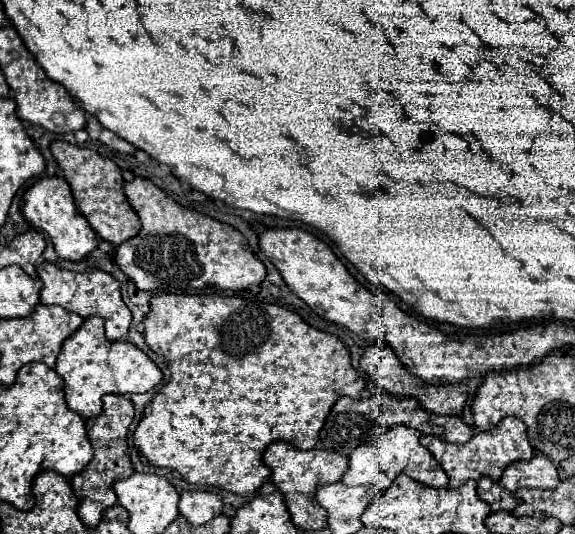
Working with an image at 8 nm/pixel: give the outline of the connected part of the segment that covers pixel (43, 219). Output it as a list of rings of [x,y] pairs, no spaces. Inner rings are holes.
[[[44,177],[44,179],[36,181],[24,193],[24,203],[20,207],[20,213],[24,215],[24,219],[34,229],[46,233],[52,239],[54,249],[56,249],[56,253],[62,259],[78,261],[78,259],[88,255],[98,245],[98,235],[92,231],[88,221],[82,217],[78,207],[74,205],[74,197],[72,197],[70,185],[64,179],[60,179],[60,177]]]

